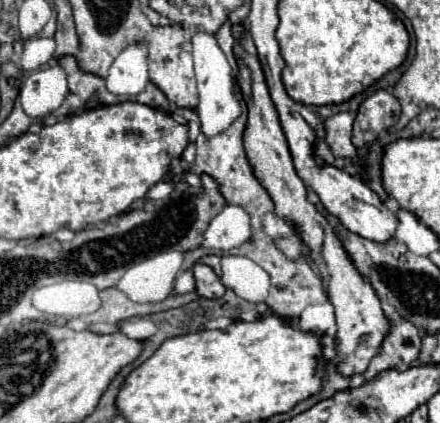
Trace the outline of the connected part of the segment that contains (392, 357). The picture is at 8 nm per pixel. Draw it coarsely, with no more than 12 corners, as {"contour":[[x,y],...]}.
{"contour":[[410,322],[390,324],[380,354],[364,378],[384,370],[408,370],[422,336]]}

